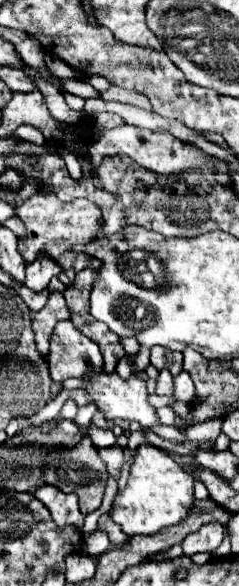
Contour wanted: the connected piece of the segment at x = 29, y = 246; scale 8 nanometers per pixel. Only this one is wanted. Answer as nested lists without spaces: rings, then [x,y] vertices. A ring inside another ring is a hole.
[[[48,192],[48,194],[36,194],[24,200],[24,204],[16,208],[16,216],[26,224],[26,240],[18,242],[18,250],[26,262],[32,262],[38,256],[38,252],[48,252],[64,270],[68,268],[74,268],[76,272],[84,268],[100,270],[102,262],[98,258],[72,250],[74,244],[82,244],[82,230],[78,232],[78,222],[74,222],[72,204],[74,202],[62,202],[54,192]]]

